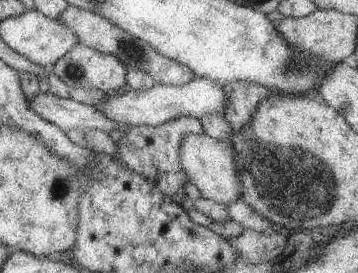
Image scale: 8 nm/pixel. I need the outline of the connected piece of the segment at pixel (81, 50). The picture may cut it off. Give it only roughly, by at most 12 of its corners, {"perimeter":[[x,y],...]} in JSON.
{"perimeter":[[79,42],[50,69],[71,89],[114,94],[127,85],[119,57]]}

